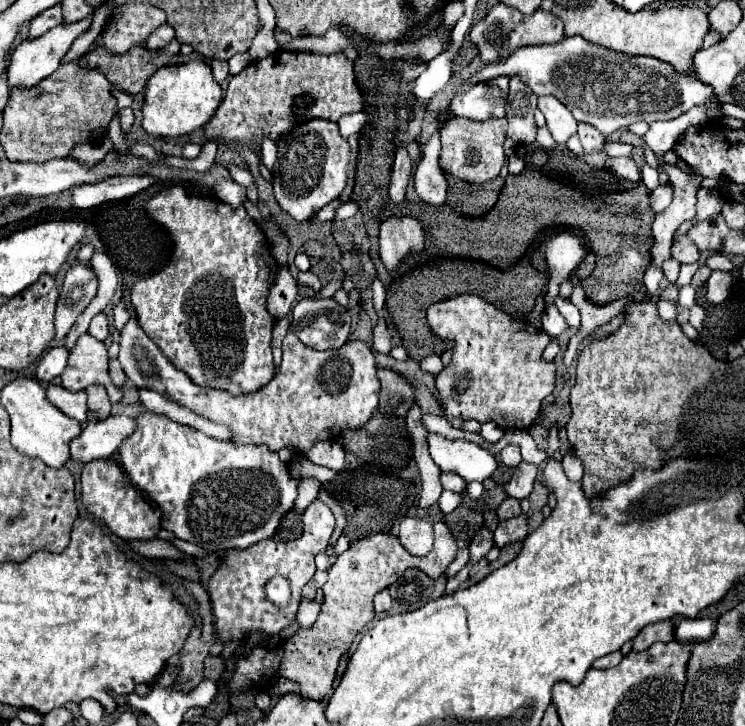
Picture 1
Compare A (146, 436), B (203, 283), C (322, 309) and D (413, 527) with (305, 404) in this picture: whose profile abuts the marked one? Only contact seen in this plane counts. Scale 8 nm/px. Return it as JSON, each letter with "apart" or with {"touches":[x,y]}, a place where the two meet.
{"A":{"touches":[254,444]},"B":{"touches":[189,376]},"C":{"touches":[312,347]},"D":"apart"}

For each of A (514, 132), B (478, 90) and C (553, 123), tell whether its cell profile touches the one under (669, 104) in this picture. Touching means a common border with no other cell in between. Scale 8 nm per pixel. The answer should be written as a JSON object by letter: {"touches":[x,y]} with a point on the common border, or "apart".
{"A":{"touches":[526,84]},"B":{"touches":[483,80]},"C":{"touches":[563,103]}}

